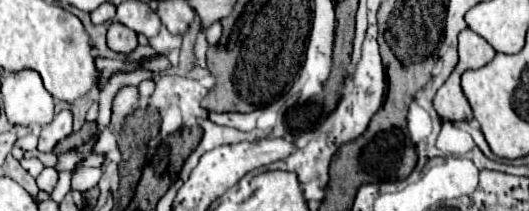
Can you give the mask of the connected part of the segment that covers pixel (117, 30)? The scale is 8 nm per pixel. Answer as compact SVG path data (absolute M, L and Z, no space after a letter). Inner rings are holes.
M112 22L108 28L108 46L114 52L122 52L128 54L136 48L138 40L136 40L136 32L132 32L132 28L120 24L120 22Z

